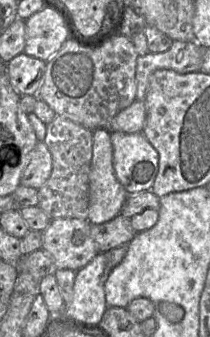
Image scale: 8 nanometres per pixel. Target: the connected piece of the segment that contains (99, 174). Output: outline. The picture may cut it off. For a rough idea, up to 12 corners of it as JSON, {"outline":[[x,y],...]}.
{"outline":[[93,130],[88,221],[121,213],[111,132]]}

